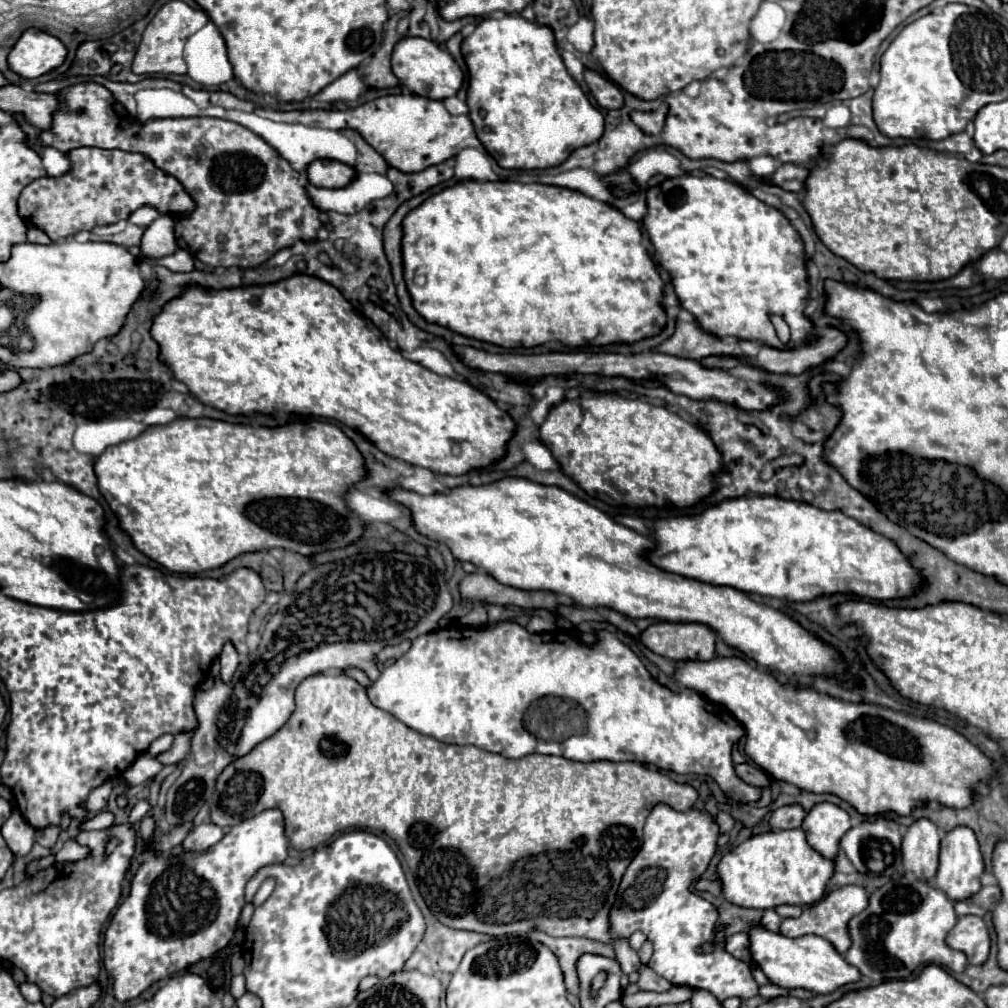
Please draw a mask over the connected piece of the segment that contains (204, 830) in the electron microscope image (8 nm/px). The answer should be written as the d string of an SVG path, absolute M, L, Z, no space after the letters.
M201 823L185 837L183 851L207 851L223 835L225 835L223 827L217 827L215 823Z

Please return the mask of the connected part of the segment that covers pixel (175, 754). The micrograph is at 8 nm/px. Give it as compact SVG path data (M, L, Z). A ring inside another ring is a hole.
M181 731L181 733L177 733L171 749L165 751L165 753L161 753L157 759L163 765L178 764L185 761L191 751L191 735L193 735L193 731Z

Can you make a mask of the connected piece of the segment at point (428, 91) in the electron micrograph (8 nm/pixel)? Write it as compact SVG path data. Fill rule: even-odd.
M403 37L397 47L393 49L391 57L391 69L397 75L399 83L407 85L411 93L425 95L429 99L445 99L459 91L463 83L463 71L453 61L449 51L439 47L435 41L423 39L423 37Z

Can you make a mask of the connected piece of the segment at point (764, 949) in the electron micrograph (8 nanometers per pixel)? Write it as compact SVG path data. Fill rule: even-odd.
M757 927L749 931L751 937L751 953L757 965L763 969L763 973L769 977L771 983L779 987L803 987L813 993L833 993L839 987L845 987L849 983L857 983L861 979L861 973L857 967L849 965L843 955L837 953L837 949L823 937L817 935L805 935L805 937L785 937L779 933L771 933L765 927Z

